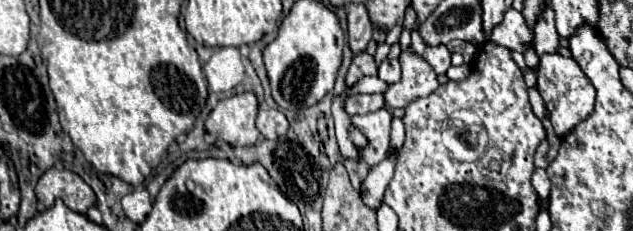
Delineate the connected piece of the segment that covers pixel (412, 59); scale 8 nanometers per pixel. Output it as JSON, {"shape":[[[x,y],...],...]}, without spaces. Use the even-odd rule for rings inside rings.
{"shape":[[[411,48],[399,56],[399,62],[403,68],[403,78],[399,84],[391,84],[385,92],[387,108],[391,110],[407,108],[407,104],[417,98],[429,96],[439,86],[435,70],[425,60],[419,60],[419,56],[411,52]]]}

